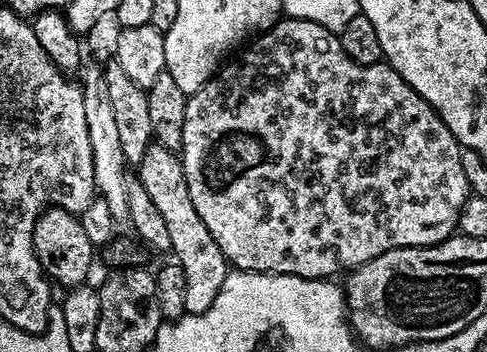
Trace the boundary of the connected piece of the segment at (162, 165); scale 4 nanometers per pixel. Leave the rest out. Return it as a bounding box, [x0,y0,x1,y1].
[136,143,228,313]

